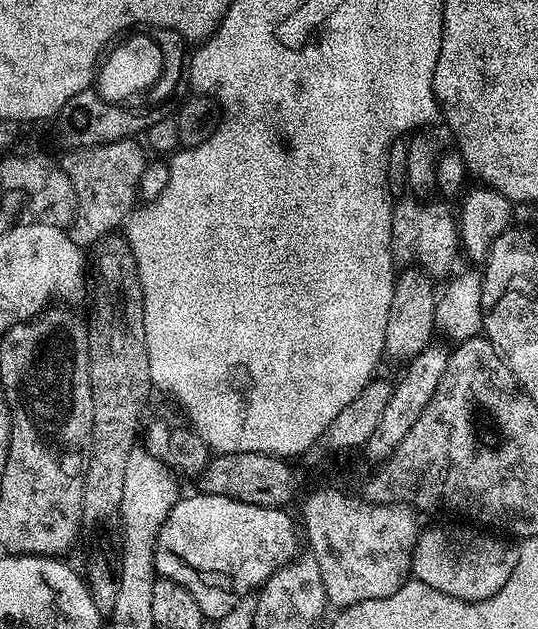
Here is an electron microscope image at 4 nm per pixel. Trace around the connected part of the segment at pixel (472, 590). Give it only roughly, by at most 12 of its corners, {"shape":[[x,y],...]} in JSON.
{"shape":[[473,525],[417,536],[412,578],[478,603],[519,551]]}

